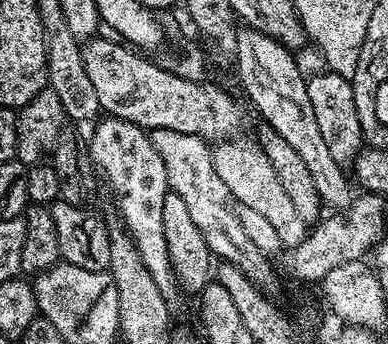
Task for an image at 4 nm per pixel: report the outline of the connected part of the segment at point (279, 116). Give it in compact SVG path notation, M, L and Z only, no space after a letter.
M243 25L237 29L233 59L237 61L239 81L248 99L263 117L261 119L301 156L324 206L333 211L345 211L353 200L350 178L347 179L343 167L329 155L329 147L314 118L305 73L302 73L292 55L286 46L249 26Z

